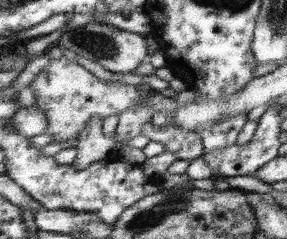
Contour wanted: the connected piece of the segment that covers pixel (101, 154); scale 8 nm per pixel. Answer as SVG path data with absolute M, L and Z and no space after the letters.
M100 118L91 119L79 133L74 145L78 151L76 160L72 163L74 169L88 169L92 163L106 160L108 155L117 151L118 144L102 132L102 123Z

